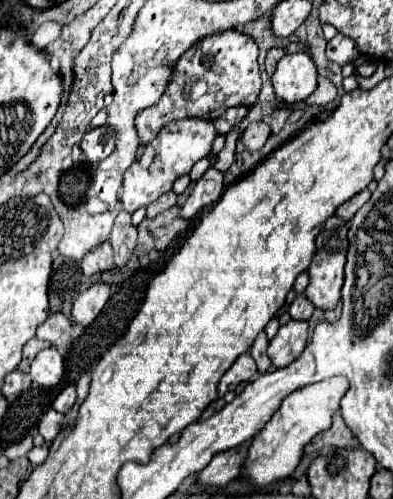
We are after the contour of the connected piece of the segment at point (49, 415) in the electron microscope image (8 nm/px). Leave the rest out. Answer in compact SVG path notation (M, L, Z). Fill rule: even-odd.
M48 410L46 414L44 414L44 418L40 420L40 424L38 424L38 432L42 434L42 438L46 440L46 442L50 442L50 440L54 440L54 436L60 432L60 422L62 422L62 414L60 412L56 412L56 410Z

